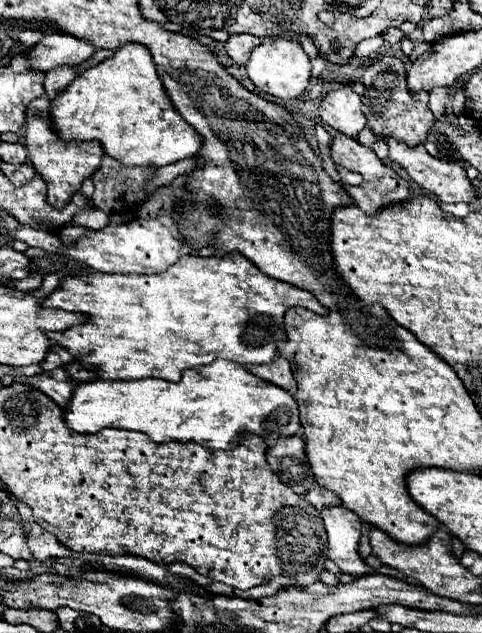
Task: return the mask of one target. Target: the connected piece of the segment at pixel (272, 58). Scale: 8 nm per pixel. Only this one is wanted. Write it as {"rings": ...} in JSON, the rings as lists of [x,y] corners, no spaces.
{"rings":[[[273,39],[273,41],[263,41],[257,49],[253,49],[249,63],[247,63],[247,77],[251,83],[273,97],[279,97],[283,101],[297,99],[303,95],[303,91],[309,87],[309,71],[311,71],[311,61],[301,49],[299,43],[287,41],[287,39]]]}

